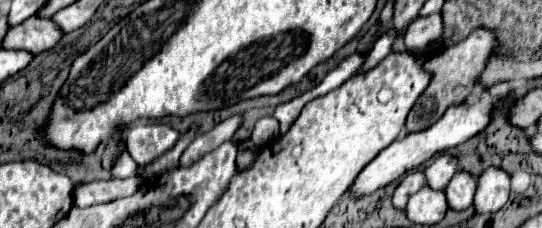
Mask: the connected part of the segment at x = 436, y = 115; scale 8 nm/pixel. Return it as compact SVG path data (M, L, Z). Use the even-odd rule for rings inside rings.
M478 28L478 30L472 30L470 36L460 40L458 44L444 48L442 52L430 56L426 60L426 68L428 68L428 72L432 72L432 82L430 82L428 90L422 94L422 98L416 102L416 106L412 108L412 114L408 114L406 130L408 132L424 130L424 128L432 126L434 122L438 122L448 106L460 104L478 86L478 78L484 72L484 68L486 68L490 56L494 54L494 50L498 48L498 44L500 42L496 40L494 30Z

